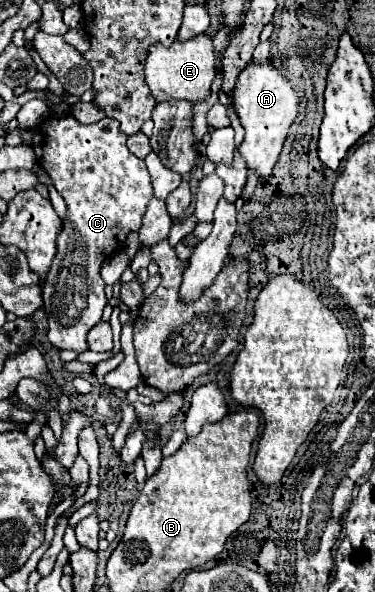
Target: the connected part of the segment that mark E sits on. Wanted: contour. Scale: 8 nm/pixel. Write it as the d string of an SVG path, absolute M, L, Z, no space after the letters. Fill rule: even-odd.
M197 35L189 41L173 41L169 47L153 45L145 63L145 77L151 95L157 101L187 99L191 103L203 101L211 93L211 83L215 79L215 55L209 35Z

